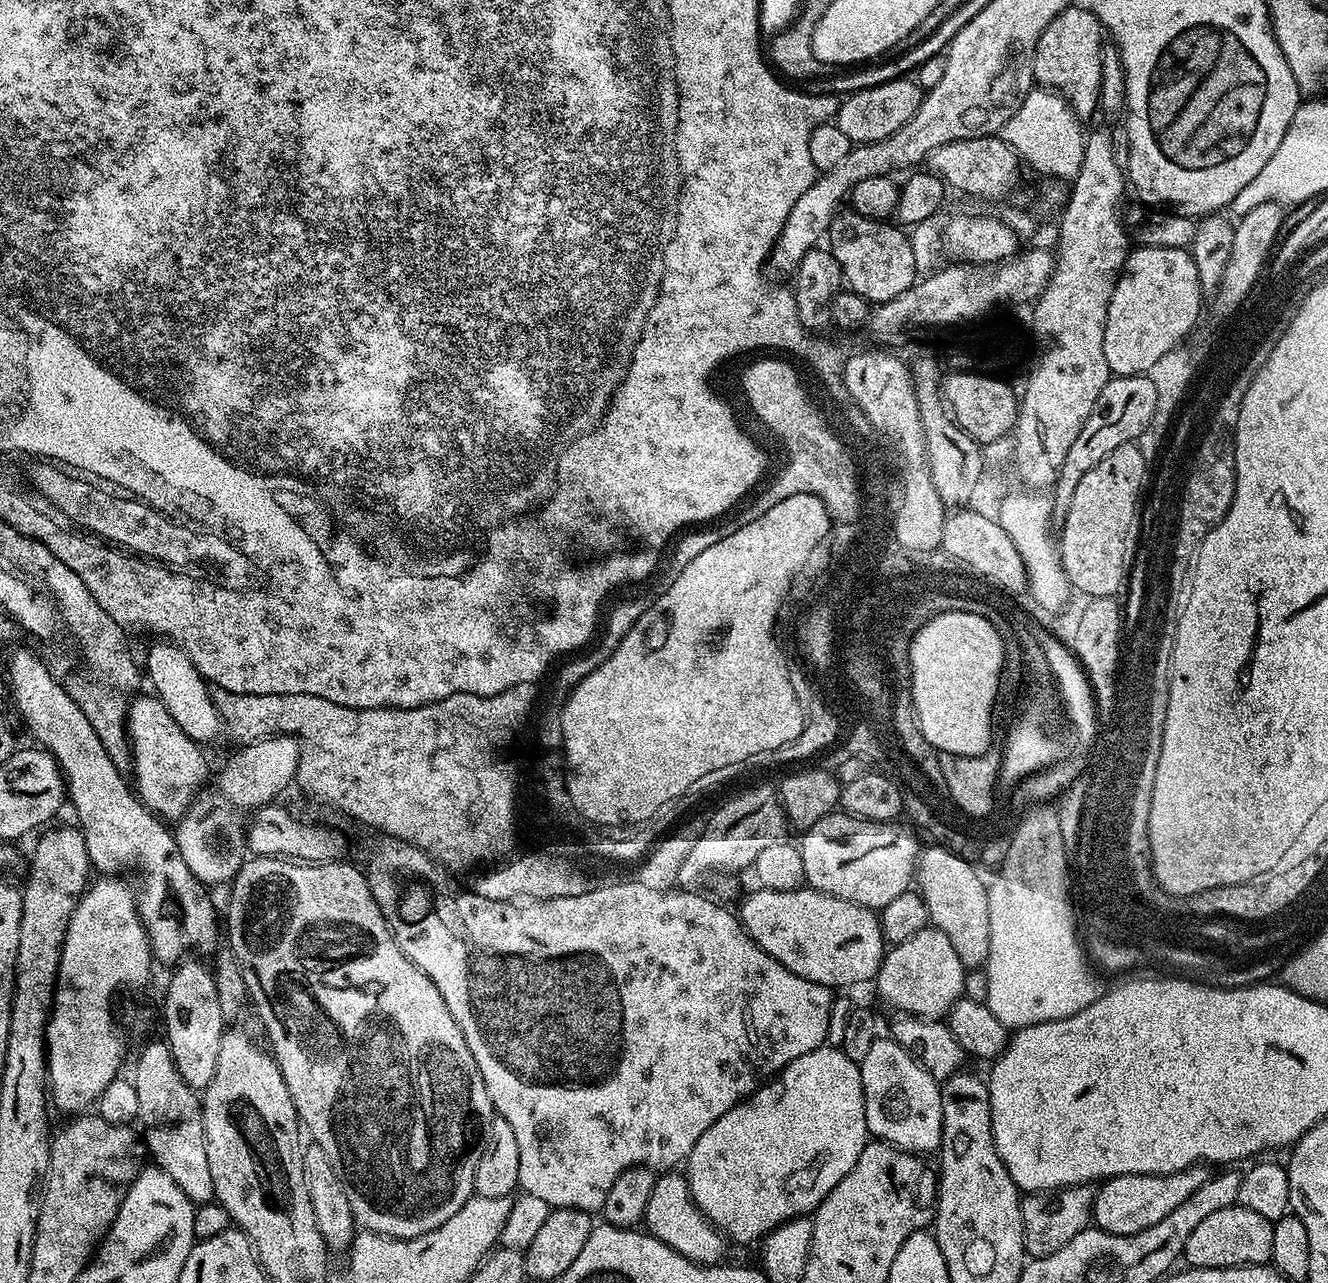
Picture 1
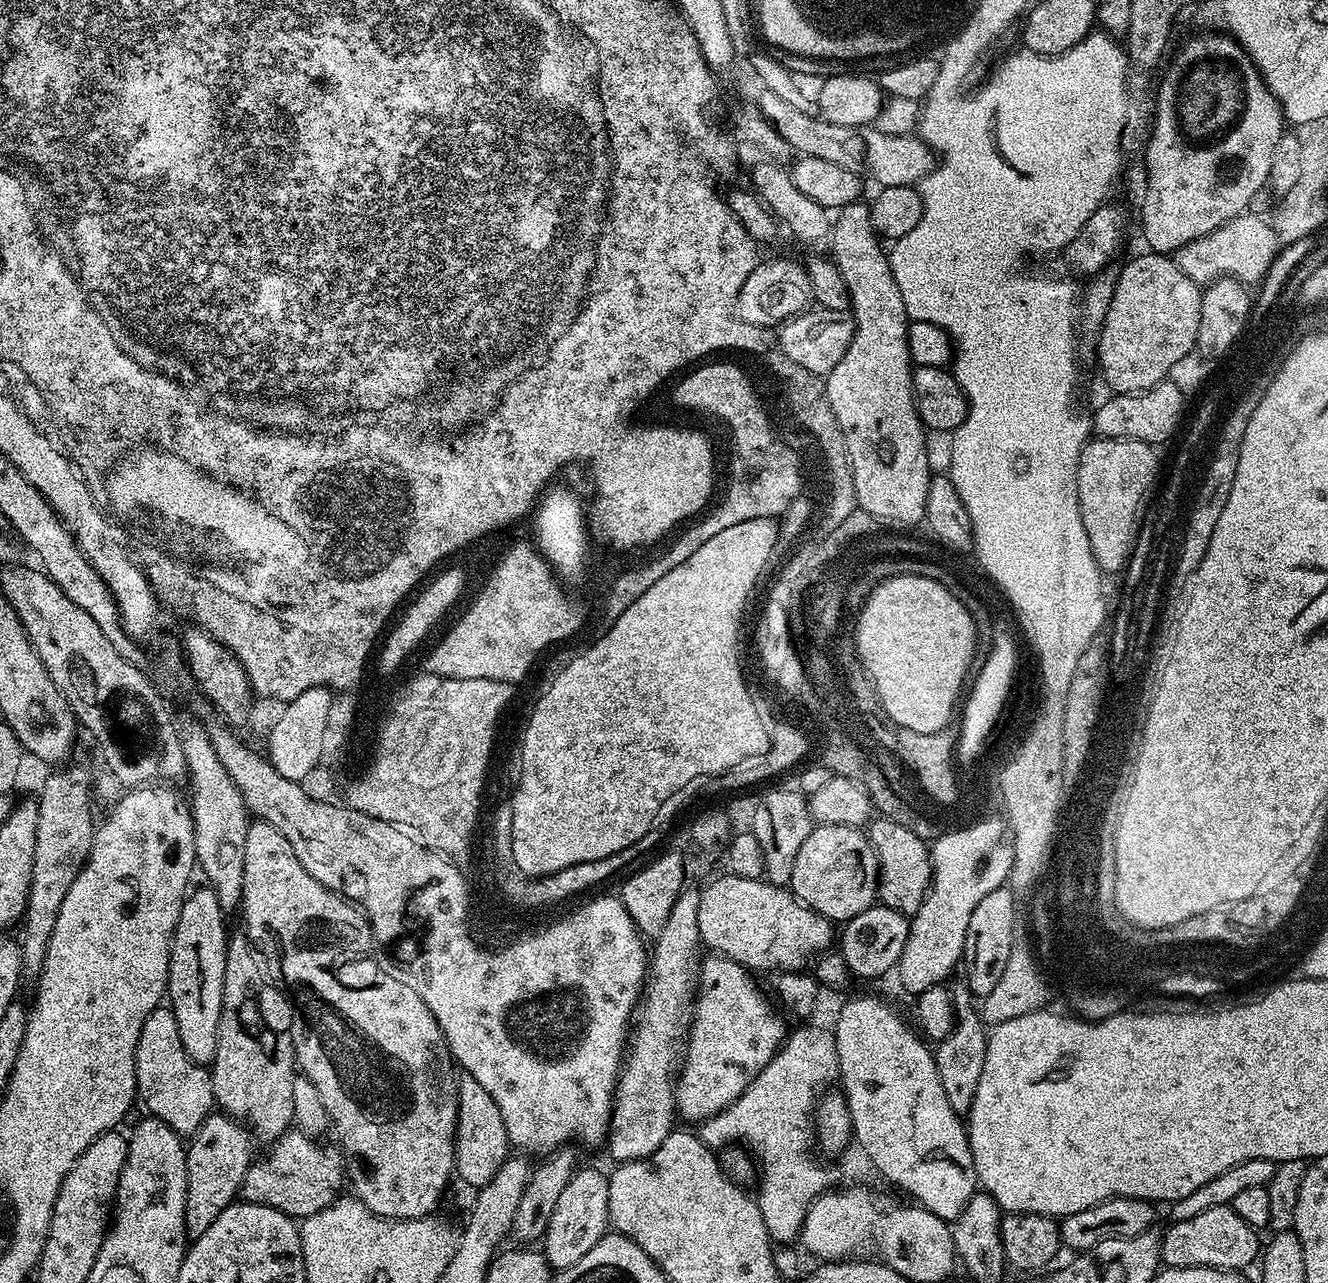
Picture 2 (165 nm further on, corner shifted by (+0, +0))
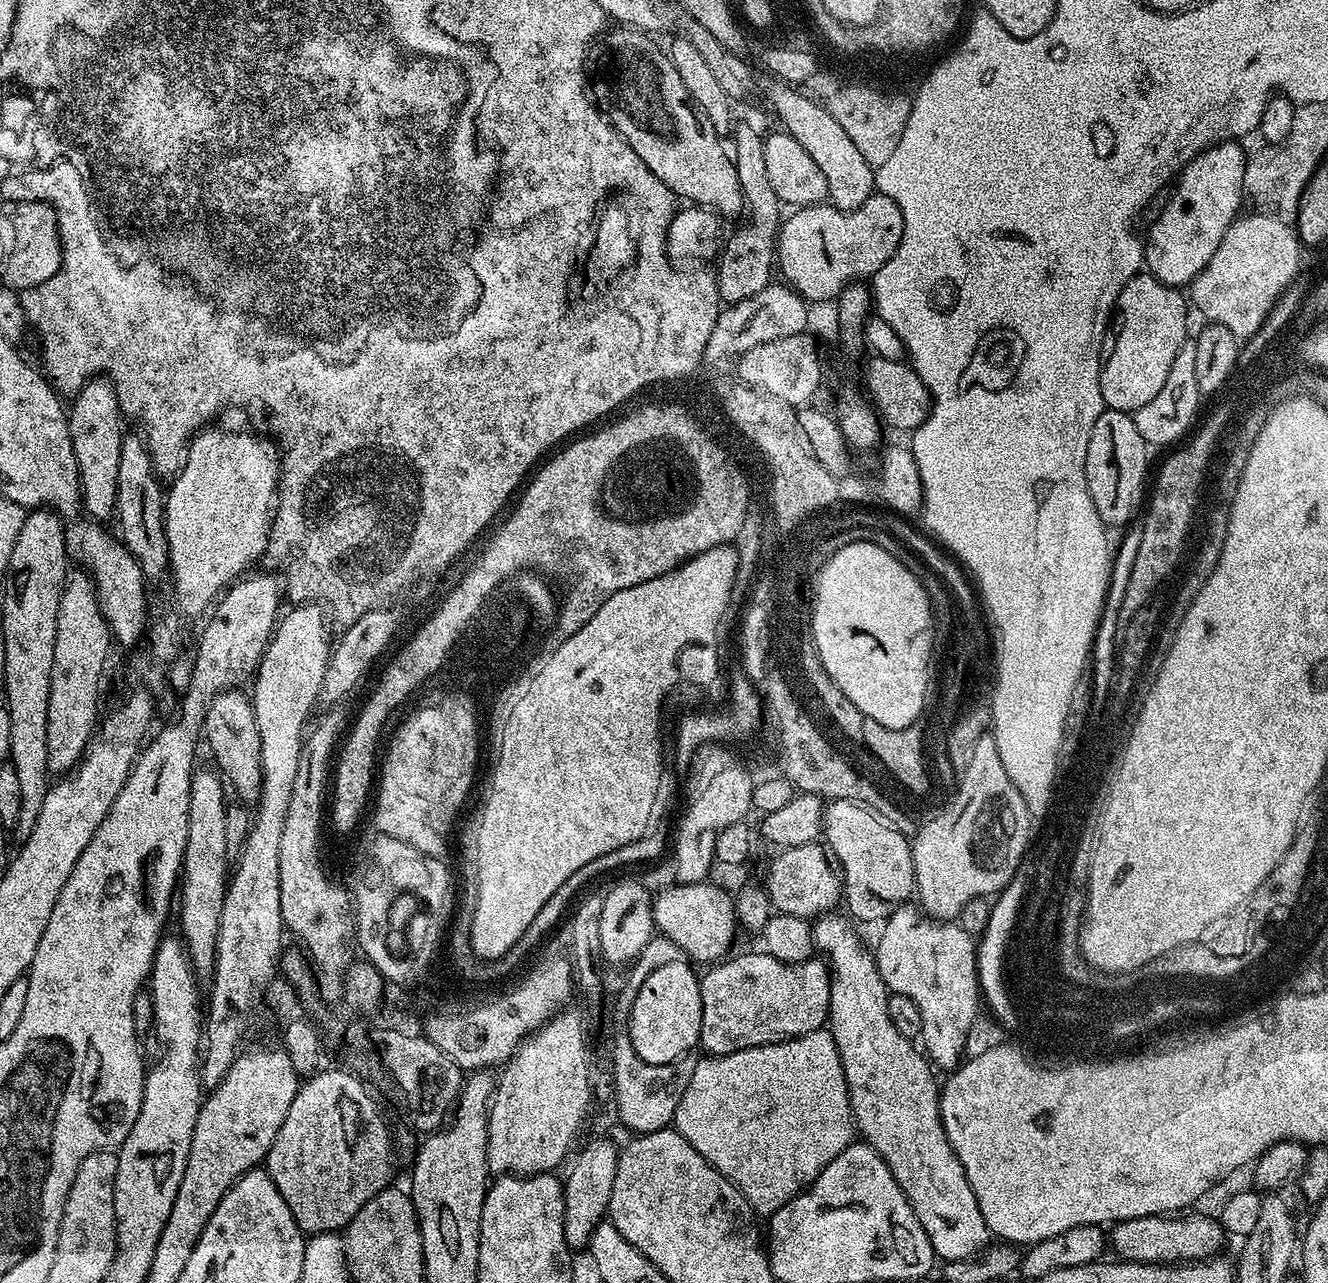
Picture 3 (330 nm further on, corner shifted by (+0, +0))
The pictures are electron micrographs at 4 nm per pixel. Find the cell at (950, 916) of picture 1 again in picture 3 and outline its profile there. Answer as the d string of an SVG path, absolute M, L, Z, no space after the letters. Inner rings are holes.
M834 800L824 810L823 843L842 873L842 900L860 920L883 922L913 899L916 867L909 837L854 800Z

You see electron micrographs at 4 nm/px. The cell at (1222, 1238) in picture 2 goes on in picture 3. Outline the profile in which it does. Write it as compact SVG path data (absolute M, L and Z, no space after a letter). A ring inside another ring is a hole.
M1143 1216L1142 1218L1130 1218L1121 1220L1110 1228L1110 1248L1121 1260L1129 1260L1131 1264L1175 1264L1201 1258L1211 1258L1221 1251L1226 1233L1220 1225L1219 1219L1212 1216L1188 1216L1185 1220L1180 1218L1165 1218L1164 1216Z

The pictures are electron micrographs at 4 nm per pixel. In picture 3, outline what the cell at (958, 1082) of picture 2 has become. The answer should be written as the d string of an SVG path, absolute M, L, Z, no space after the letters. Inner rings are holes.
M901 906L897 908L887 920L883 921L881 928L884 929L880 932L880 941L877 942L876 948L874 947L874 959L878 974L882 974L882 982L888 988L889 993L897 992L898 994L906 994L906 998L910 998L910 1002L914 1002L914 1006L918 1006L918 1014L922 1018L922 1030L920 1031L919 1039L921 1041L924 1040L922 1048L929 1061L937 1069L948 1068L947 1070L955 1070L959 1068L965 1059L964 1047L966 1046L966 1034L970 1034L970 1026L974 1026L974 1018L982 1008L980 980L977 972L977 941L969 932L962 930L959 923L934 920L916 906Z

